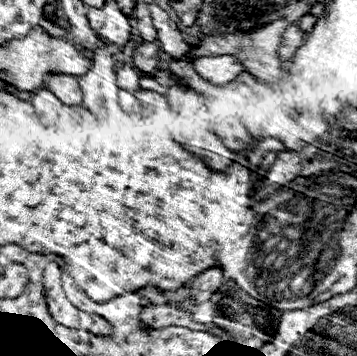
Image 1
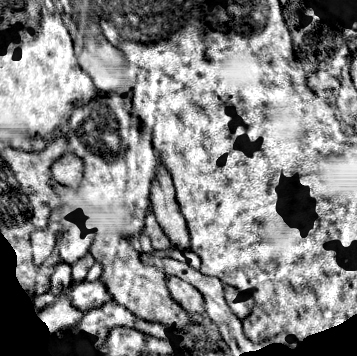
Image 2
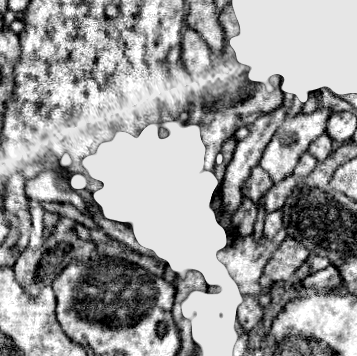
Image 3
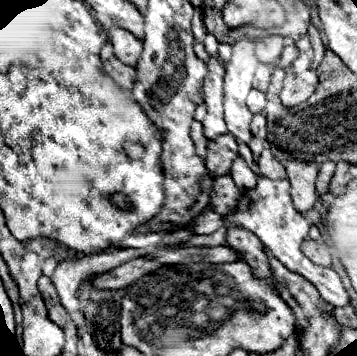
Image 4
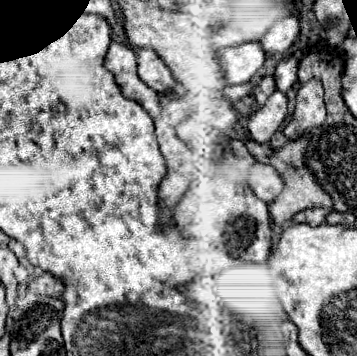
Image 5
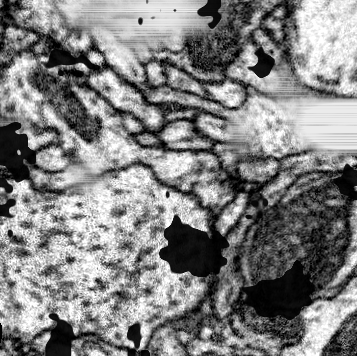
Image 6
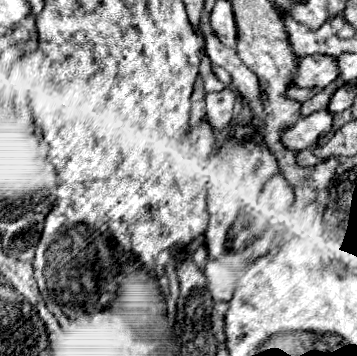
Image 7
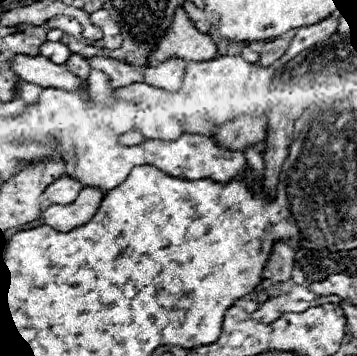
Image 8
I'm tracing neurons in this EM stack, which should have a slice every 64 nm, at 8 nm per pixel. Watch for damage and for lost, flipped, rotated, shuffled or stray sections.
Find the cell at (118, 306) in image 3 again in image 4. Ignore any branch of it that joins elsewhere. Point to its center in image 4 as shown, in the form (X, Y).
(197, 313)

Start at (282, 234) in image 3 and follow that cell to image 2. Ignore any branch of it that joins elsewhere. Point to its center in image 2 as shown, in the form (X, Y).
(67, 171)

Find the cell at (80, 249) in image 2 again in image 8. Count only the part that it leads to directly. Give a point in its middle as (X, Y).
(121, 73)

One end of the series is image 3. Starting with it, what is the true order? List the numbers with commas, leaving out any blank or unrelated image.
3, 4, 6, 8, 1, 5, 7, 2

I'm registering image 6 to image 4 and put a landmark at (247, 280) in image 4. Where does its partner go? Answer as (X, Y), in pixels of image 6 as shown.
(312, 186)

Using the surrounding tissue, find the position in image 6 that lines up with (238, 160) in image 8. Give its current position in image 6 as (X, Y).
(230, 187)

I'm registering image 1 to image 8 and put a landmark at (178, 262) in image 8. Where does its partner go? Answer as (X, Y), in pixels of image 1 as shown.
(131, 209)

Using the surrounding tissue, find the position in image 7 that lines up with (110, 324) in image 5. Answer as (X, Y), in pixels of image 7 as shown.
(89, 236)

